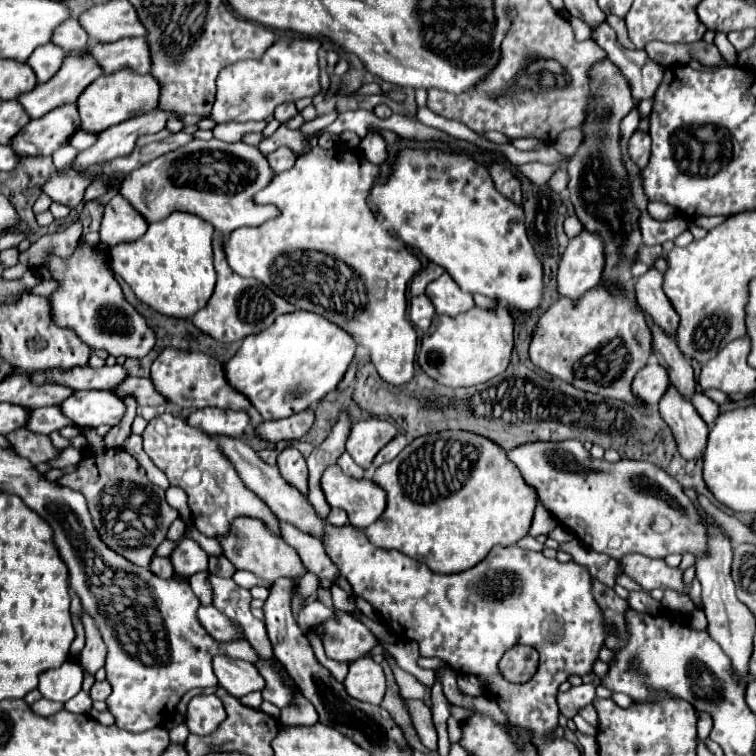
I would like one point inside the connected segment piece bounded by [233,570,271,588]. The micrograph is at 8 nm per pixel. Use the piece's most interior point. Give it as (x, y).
(244, 579)

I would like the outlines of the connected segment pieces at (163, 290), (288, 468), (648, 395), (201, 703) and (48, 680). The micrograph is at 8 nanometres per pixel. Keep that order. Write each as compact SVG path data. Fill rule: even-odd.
M173 212L160 222L149 224L149 230L135 242L119 244L109 252L111 268L121 276L135 296L161 312L163 316L189 320L209 302L215 288L213 268L213 226L198 216Z
M285 448L277 458L277 466L279 466L283 480L287 484L291 484L293 488L297 488L303 496L307 496L309 474L307 474L307 464L305 464L305 458L301 456L301 452L295 448Z
M651 362L649 366L645 366L637 372L631 388L633 388L633 394L637 400L653 406L661 400L661 396L669 388L669 376L663 366Z
M215 694L193 696L187 704L187 728L191 734L207 736L217 730L217 726L225 720L225 710L221 700Z
M67 660L59 668L43 672L39 676L39 692L43 694L43 698L55 702L71 700L81 690L81 684L83 684L83 670L73 660Z

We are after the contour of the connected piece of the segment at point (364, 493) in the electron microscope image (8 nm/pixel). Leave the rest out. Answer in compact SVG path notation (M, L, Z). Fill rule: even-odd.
M337 466L325 468L321 476L321 490L331 508L341 508L355 528L367 528L385 510L387 496L371 480L355 480L341 472Z

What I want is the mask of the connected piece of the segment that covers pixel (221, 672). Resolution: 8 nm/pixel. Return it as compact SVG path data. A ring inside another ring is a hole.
M215 656L213 672L219 678L219 686L223 686L235 698L241 698L249 692L265 688L265 680L257 672L257 668L245 660Z

